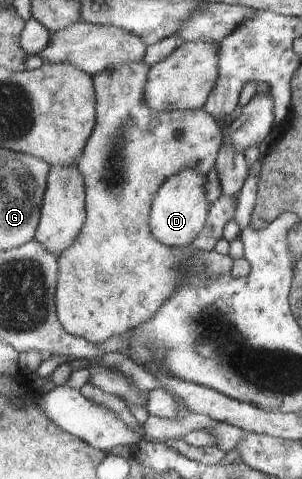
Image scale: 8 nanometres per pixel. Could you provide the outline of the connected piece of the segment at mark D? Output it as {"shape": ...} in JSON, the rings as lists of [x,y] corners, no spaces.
{"shape":[[[183,169],[159,189],[155,196],[153,205],[151,205],[151,214],[149,217],[149,227],[155,239],[167,247],[187,247],[192,246],[195,239],[199,238],[199,233],[203,231],[207,217],[210,215],[209,199],[205,191],[205,183],[208,177],[203,175],[197,169]]]}

